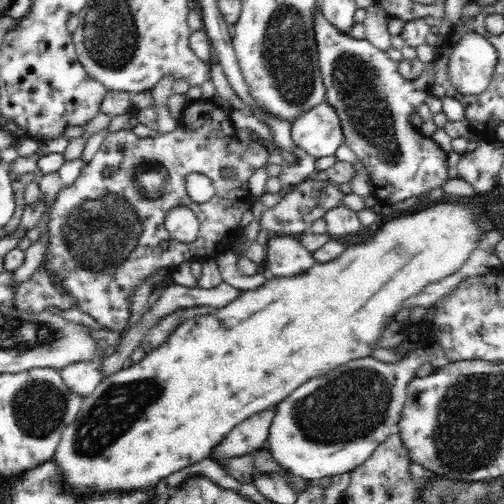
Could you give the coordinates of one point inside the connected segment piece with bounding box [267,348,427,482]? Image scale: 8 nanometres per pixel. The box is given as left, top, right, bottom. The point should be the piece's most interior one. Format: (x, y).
(331, 425)

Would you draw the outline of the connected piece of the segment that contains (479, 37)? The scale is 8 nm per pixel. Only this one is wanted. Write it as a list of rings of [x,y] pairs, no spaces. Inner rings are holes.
[[[468,32],[452,49],[447,76],[464,95],[484,92],[491,84],[499,56],[496,47],[479,32]]]

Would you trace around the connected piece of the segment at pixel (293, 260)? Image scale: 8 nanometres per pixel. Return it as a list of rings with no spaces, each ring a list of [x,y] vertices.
[[[273,236],[267,241],[264,262],[274,277],[293,277],[305,273],[317,260],[294,236]]]

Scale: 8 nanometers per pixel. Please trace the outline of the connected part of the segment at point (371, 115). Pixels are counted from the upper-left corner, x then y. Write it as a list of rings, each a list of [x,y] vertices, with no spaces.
[[[318,6],[314,19],[317,59],[327,89],[327,102],[336,109],[340,117],[345,144],[363,162],[368,172],[372,197],[382,206],[390,206],[440,188],[450,178],[447,151],[436,147],[430,137],[422,135],[410,121],[410,116],[417,112],[431,92],[431,86],[437,75],[436,61],[424,64],[423,71],[416,79],[406,80],[398,73],[398,69],[394,68],[394,60],[390,59],[386,52],[376,48],[365,38],[357,39],[342,34],[326,20]]]

